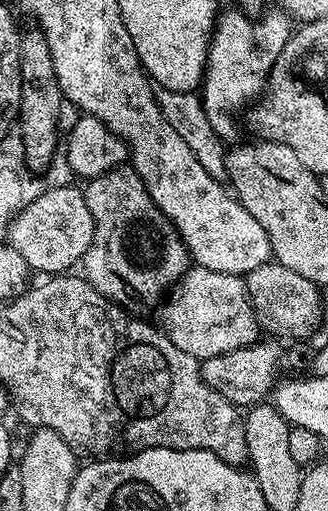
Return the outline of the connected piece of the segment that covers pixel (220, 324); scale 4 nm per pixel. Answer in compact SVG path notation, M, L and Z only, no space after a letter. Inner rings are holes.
M189 268L174 291L167 294L158 312L164 320L162 331L174 343L174 347L182 347L186 355L194 355L198 359L238 351L262 337L260 320L256 318L244 289L244 277L234 273Z

